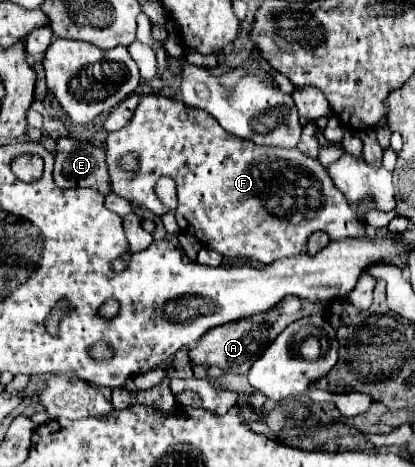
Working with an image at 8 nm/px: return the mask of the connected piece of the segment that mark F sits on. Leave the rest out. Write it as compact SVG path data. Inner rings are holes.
M141 94L133 118L121 130L107 134L107 168L111 190L117 196L135 202L159 218L167 214L167 206L155 196L153 186L159 176L171 176L177 182L179 204L175 208L175 220L181 232L195 236L205 248L217 250L223 256L247 256L261 264L271 264L277 258L303 252L307 238L317 230L329 232L331 240L365 236L363 222L355 218L355 208L345 200L335 184L331 184L331 176L327 176L327 170L319 160L305 156L297 148L263 148L251 144L251 140L231 136L209 112L187 108L179 98ZM127 152L137 152L141 156L141 168L135 178L117 166L119 156Z

